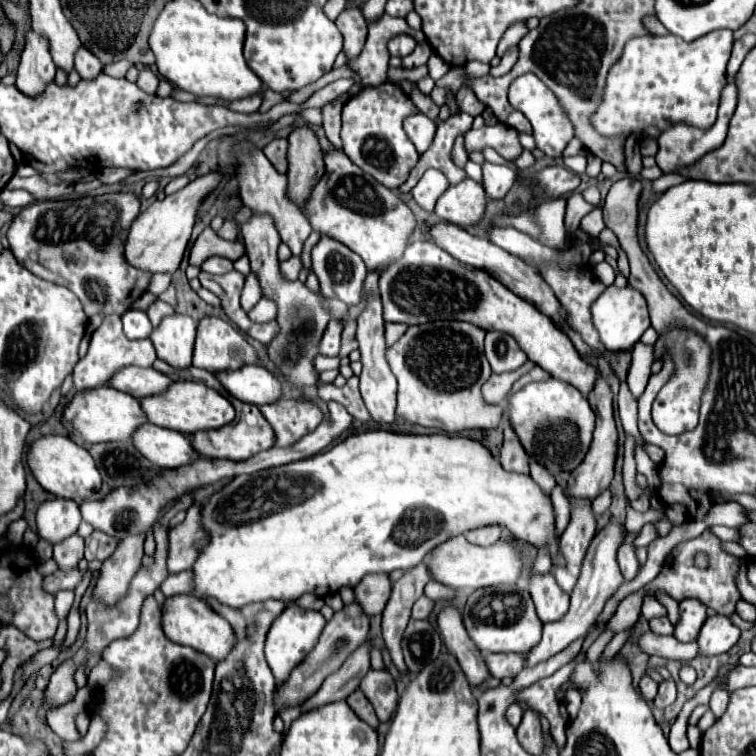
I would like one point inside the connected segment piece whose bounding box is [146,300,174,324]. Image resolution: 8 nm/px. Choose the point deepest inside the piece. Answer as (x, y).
(156, 310)

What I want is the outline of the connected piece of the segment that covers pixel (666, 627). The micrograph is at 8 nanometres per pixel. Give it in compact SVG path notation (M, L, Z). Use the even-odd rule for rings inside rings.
M668 616L652 618L652 620L650 620L650 628L652 628L654 632L658 632L658 634L672 634L672 630L674 630L672 622L668 620Z

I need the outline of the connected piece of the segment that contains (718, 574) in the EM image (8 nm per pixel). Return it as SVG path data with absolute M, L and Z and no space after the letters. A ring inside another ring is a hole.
M704 532L702 536L682 542L678 544L670 556L664 562L664 568L660 570L660 574L656 576L654 582L648 584L648 588L652 592L656 592L658 588L662 588L668 596L672 596L674 600L682 602L686 598L696 598L702 604L706 604L708 608L714 608L716 612L728 616L734 612L734 604L740 598L738 596L738 588L734 588L734 564L738 562L738 558L726 554L720 548L720 540L716 536L712 536L710 532ZM696 554L704 554L708 558L708 566L706 568L698 568L694 564Z

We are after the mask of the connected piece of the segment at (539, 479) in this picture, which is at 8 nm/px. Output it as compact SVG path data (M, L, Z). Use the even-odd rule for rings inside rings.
M532 462L532 464L530 464L530 476L532 476L532 480L542 488L542 492L544 492L546 496L550 496L550 492L552 492L554 486L556 486L556 482L554 482L554 478L546 472L546 468L540 468L540 464Z

